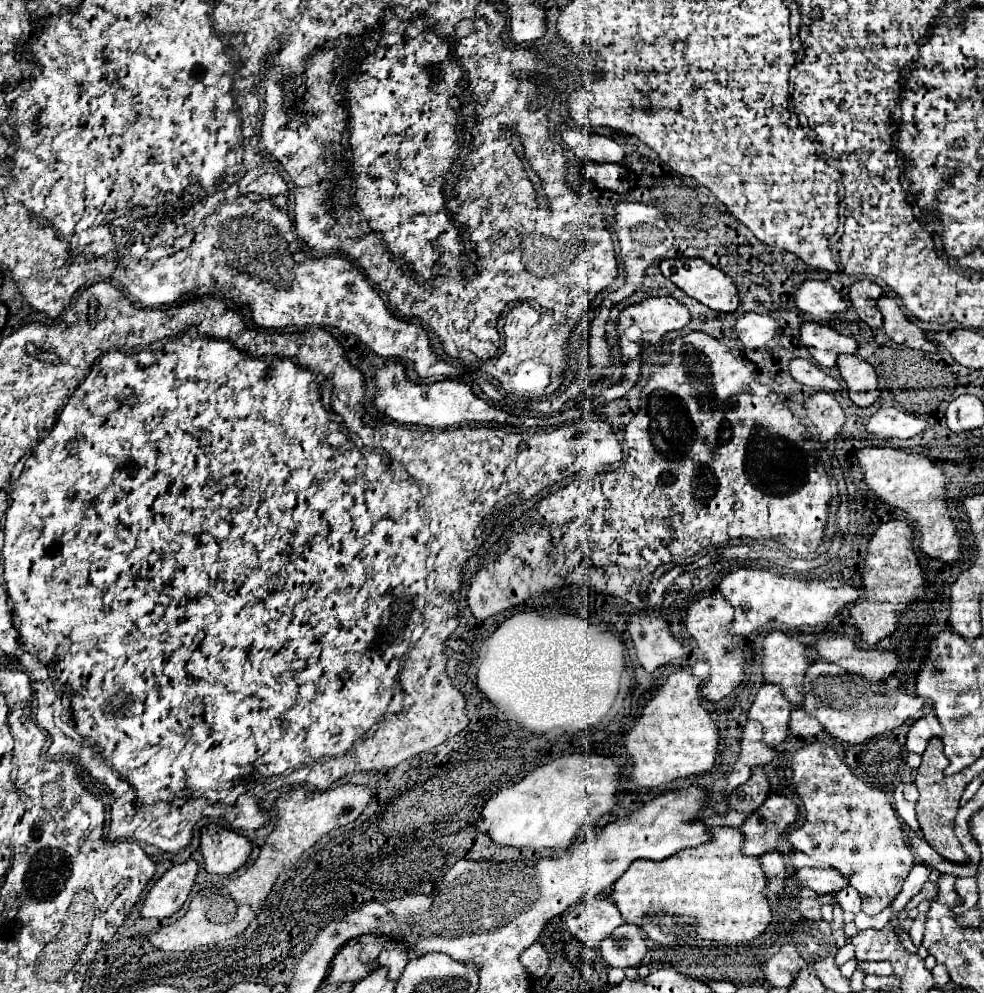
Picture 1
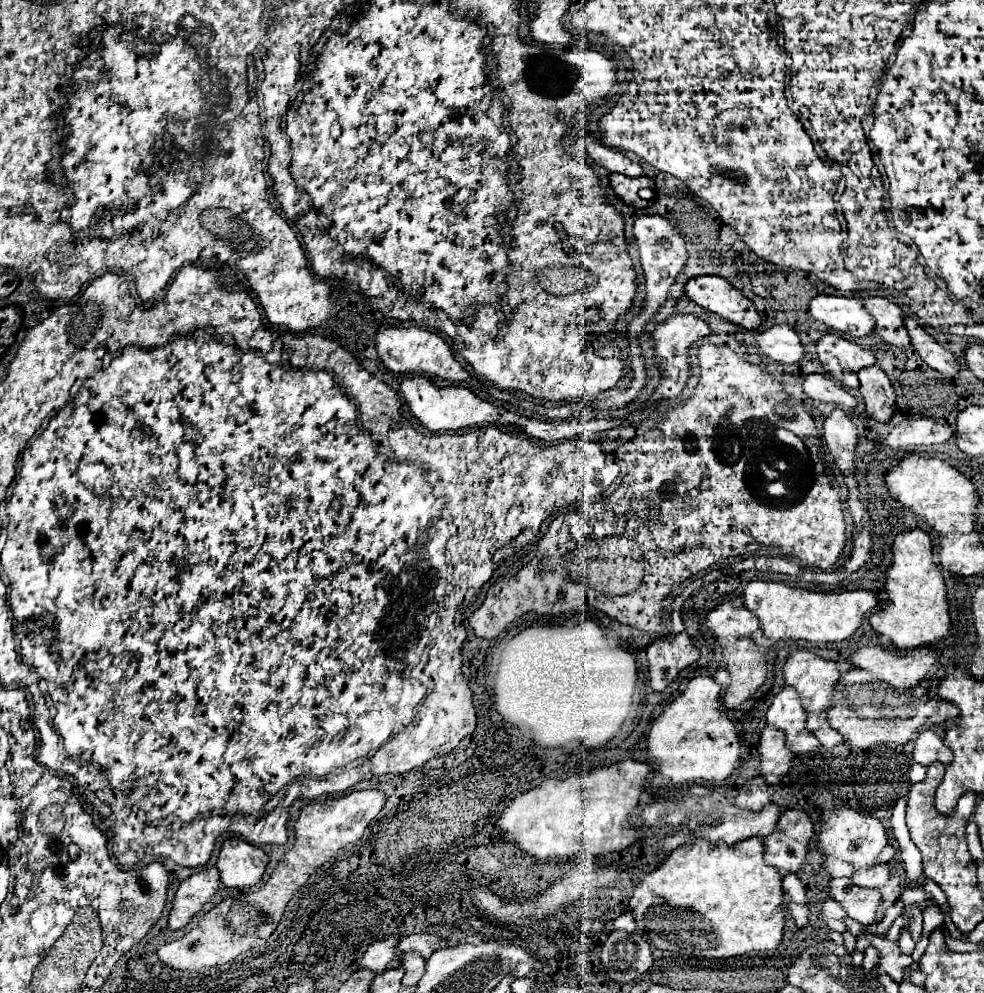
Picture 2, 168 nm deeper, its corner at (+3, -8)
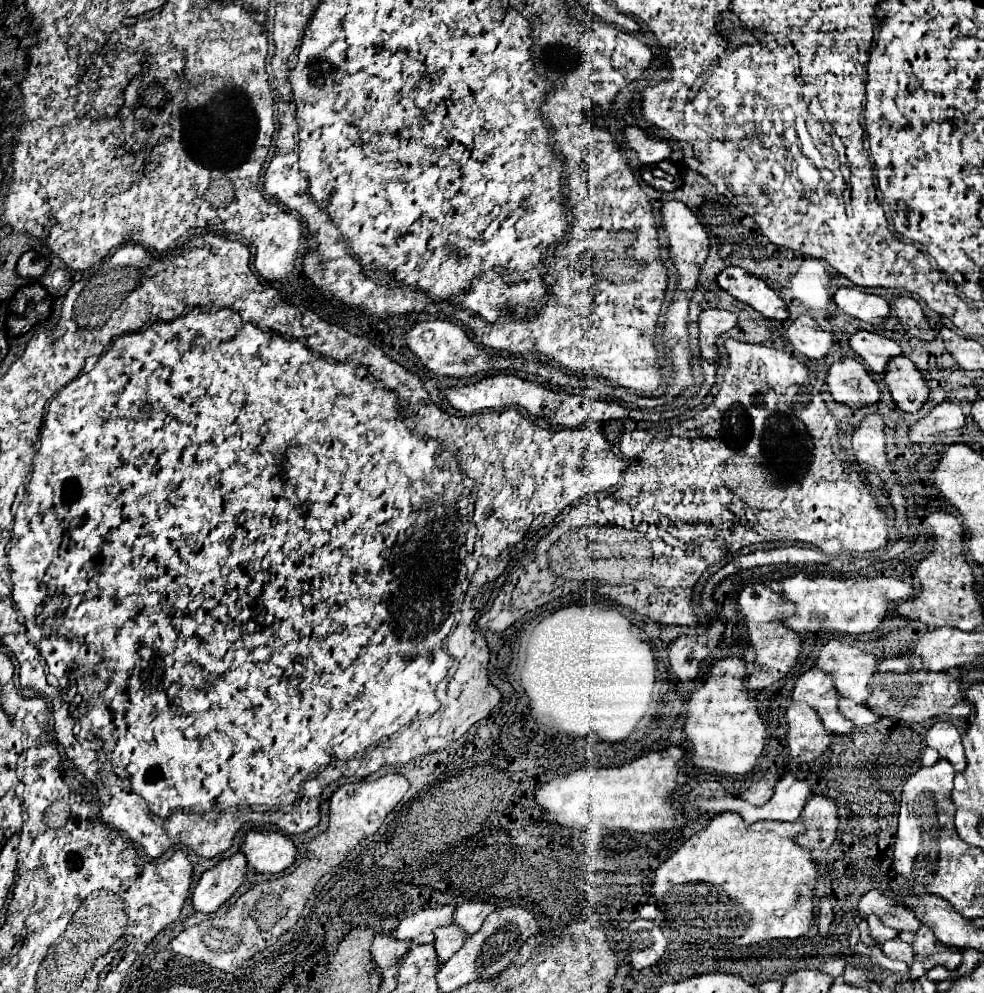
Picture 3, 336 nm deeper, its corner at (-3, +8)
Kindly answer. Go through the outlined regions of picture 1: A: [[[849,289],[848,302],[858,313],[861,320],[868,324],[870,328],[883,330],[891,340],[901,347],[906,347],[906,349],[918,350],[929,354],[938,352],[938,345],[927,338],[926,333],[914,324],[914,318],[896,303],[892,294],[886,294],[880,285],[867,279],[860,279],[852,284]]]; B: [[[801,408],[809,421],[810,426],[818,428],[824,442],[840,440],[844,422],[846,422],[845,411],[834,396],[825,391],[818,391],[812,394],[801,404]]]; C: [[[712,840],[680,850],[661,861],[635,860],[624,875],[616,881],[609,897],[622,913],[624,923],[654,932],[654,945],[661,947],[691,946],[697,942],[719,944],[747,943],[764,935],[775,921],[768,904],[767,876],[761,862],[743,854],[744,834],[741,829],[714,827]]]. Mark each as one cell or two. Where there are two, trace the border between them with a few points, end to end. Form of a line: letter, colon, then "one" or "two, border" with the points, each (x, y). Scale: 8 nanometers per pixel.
A: two, border (886, 294), (876, 303), (883, 317), (881, 328)
B: one
C: one

